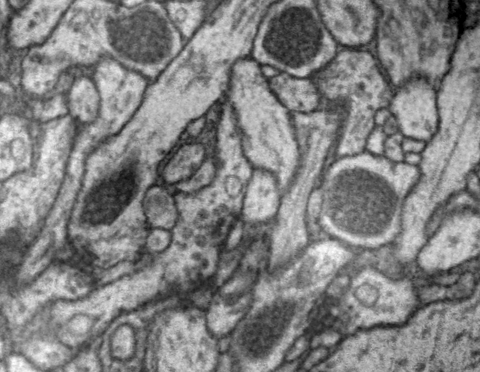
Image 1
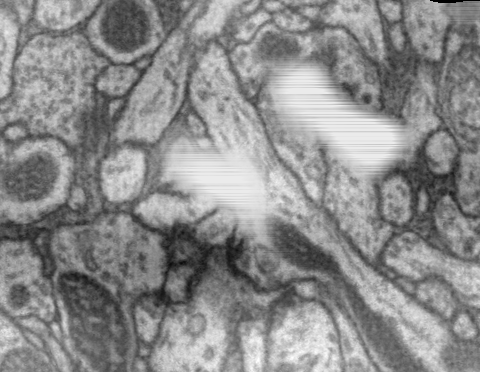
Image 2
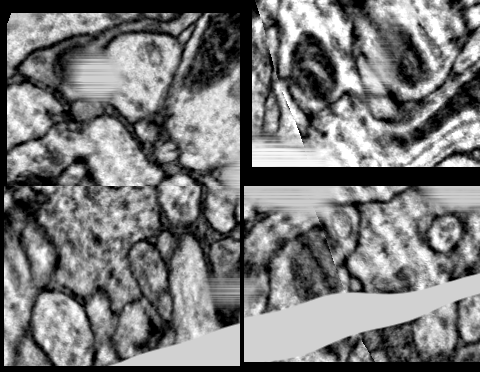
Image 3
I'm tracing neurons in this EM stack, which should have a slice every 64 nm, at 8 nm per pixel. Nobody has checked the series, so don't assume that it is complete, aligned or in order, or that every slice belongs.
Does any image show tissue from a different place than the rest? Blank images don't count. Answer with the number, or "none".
none

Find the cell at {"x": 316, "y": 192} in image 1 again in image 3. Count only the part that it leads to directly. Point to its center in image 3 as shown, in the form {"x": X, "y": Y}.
{"x": 166, "y": 152}

